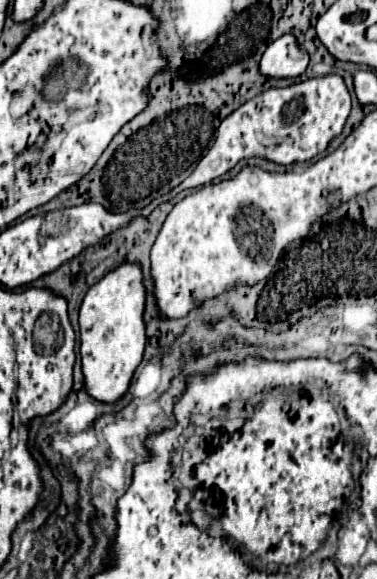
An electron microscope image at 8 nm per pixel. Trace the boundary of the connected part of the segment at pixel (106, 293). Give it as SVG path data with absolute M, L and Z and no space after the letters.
M124 263L90 287L80 307L80 355L86 393L100 403L120 401L130 387L132 375L144 357L144 285L142 271L136 263Z

